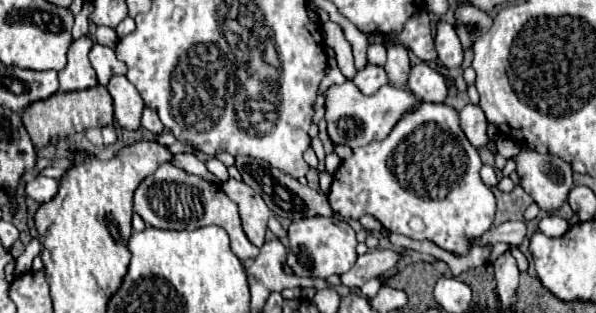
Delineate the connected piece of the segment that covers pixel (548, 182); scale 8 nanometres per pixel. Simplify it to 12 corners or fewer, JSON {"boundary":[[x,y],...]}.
{"boundary":[[529,149],[513,159],[521,187],[545,211],[573,187],[571,165]]}

